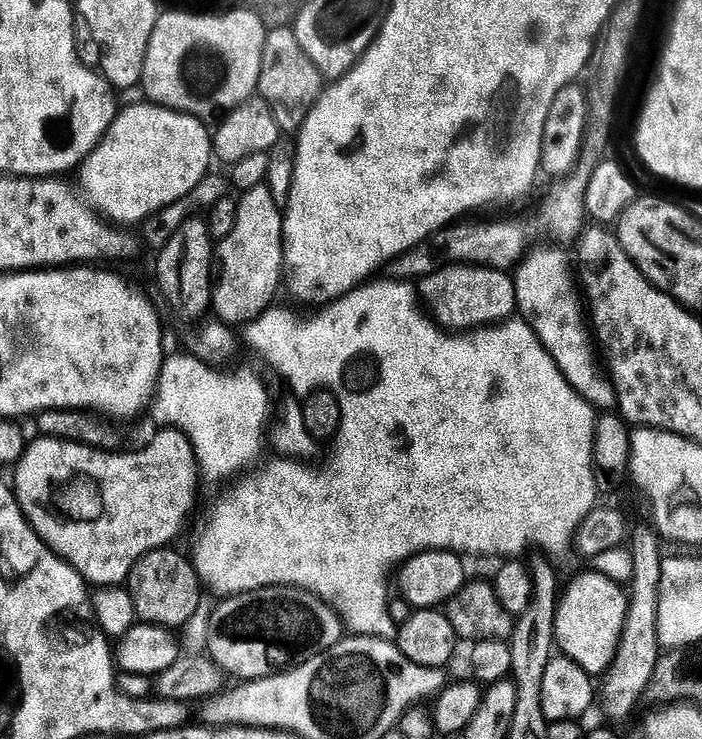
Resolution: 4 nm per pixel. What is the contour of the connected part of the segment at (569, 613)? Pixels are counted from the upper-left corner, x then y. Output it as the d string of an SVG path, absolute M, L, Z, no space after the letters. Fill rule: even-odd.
M603 571L584 572L577 580L567 581L556 615L556 642L559 651L593 678L605 675L612 665L623 638L627 621L629 597Z

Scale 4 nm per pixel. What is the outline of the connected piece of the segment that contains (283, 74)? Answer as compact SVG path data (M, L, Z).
M295 27L271 29L262 54L258 96L270 106L274 114L274 122L278 122L281 133L299 133L306 118L312 112L312 107L320 101L320 94L325 87L325 77L320 75L318 66L314 66L306 50L302 50L296 37Z

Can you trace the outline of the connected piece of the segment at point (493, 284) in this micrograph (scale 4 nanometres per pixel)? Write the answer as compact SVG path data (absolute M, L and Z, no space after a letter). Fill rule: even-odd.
M444 266L431 276L423 277L419 281L418 292L431 319L441 329L456 334L499 325L517 311L515 279L499 268Z

